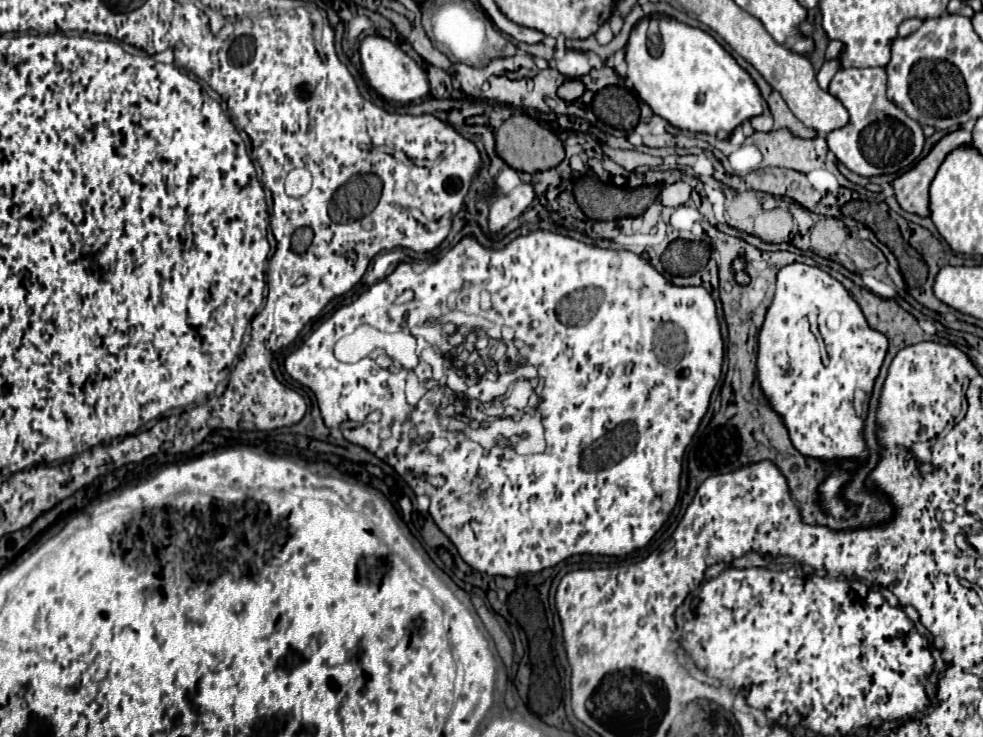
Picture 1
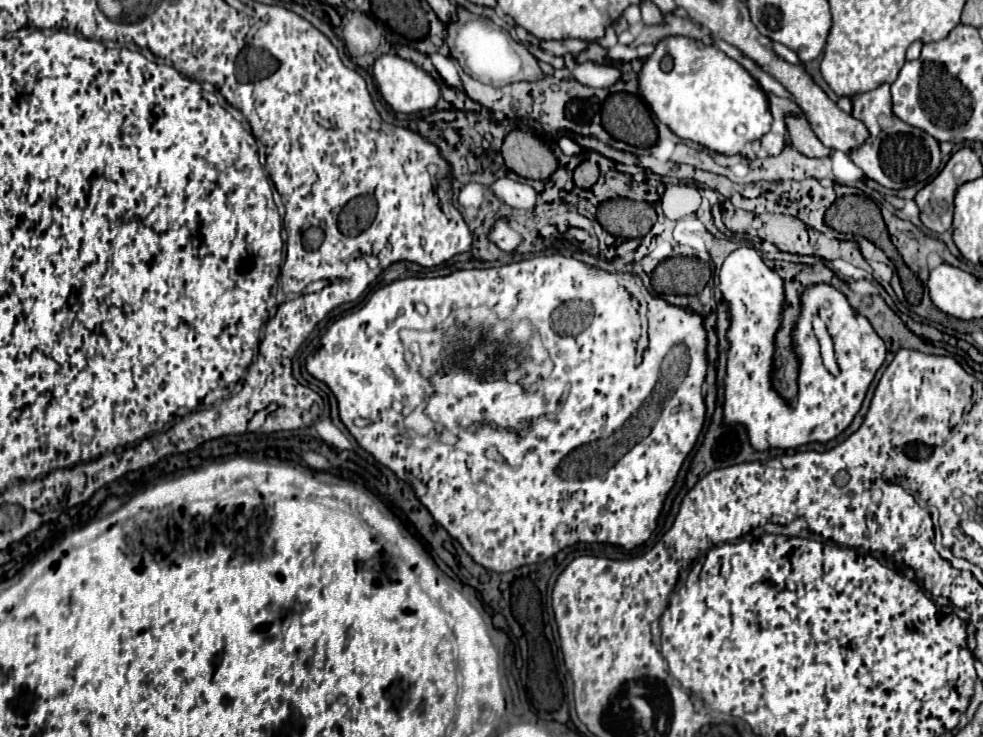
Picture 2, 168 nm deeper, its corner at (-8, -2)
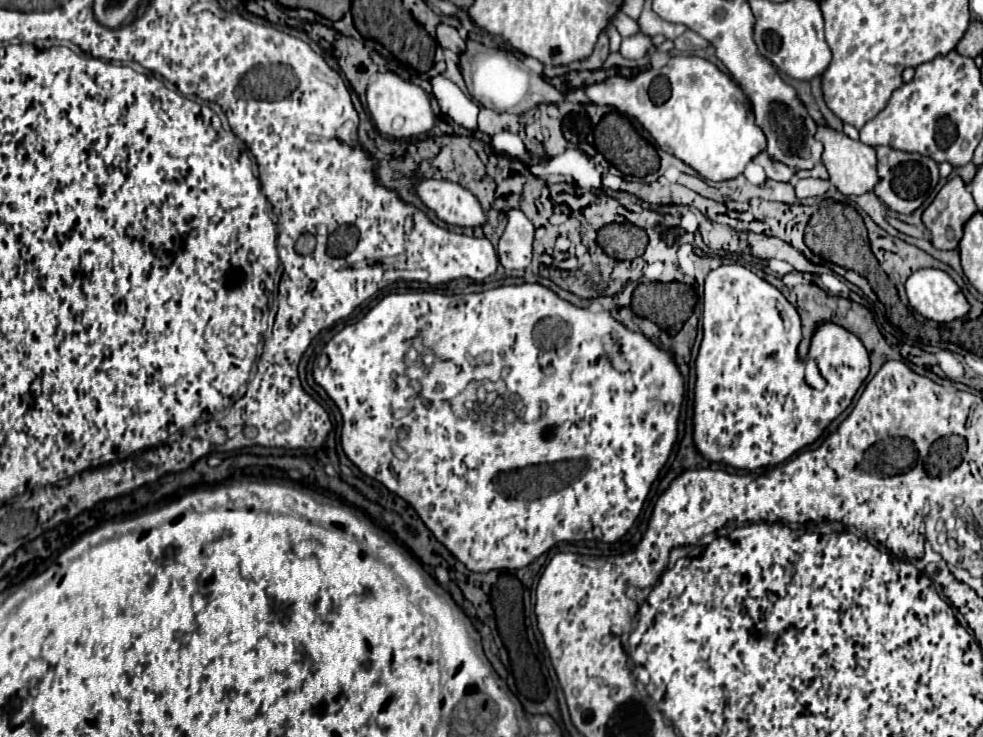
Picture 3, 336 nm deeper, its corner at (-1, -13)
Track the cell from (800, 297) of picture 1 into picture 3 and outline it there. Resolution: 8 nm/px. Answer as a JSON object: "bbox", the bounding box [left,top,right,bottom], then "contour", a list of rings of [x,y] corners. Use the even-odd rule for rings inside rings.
{"bbox":[693,264,869,470],"contour":[[[725,264],[709,272],[703,292],[703,340],[695,360],[693,400],[693,442],[705,460],[723,462],[743,470],[781,464],[803,446],[815,442],[829,422],[851,404],[855,392],[869,374],[869,356],[863,342],[837,324],[819,326],[817,334],[813,336],[807,360],[815,359],[817,362],[819,374],[827,382],[823,390],[813,390],[807,386],[804,373],[789,373],[789,370],[803,370],[805,364],[797,354],[799,342],[799,312],[775,286],[739,264]]]}

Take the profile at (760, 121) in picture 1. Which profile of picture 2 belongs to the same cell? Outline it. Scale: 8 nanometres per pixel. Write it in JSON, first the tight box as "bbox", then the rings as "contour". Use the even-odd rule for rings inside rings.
{"bbox":[762,133,784,155],"contour":[[[766,133],[762,139],[762,147],[770,153],[770,155],[778,155],[782,149],[784,149],[784,137],[778,135],[778,133]]]}

